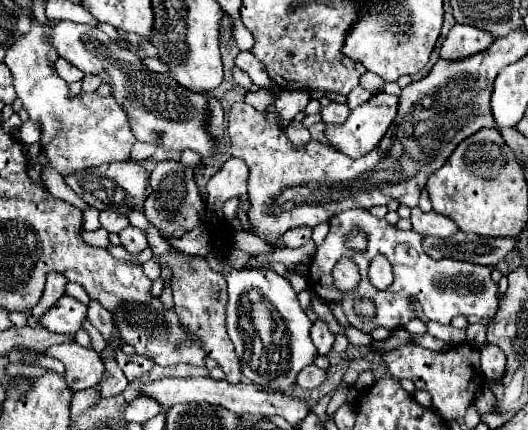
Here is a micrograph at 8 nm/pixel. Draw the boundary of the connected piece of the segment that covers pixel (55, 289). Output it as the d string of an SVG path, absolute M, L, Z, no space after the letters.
M50 273L48 275L48 281L46 281L46 289L44 289L44 295L42 295L42 301L32 309L32 315L36 319L44 317L44 313L48 313L50 307L54 307L54 303L64 295L64 287L66 287L68 279L58 275L58 273Z

